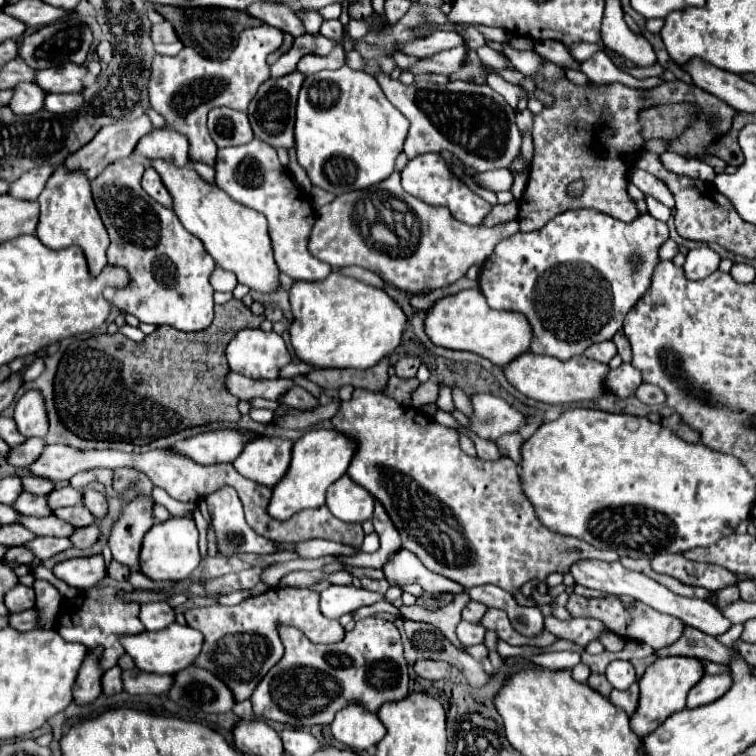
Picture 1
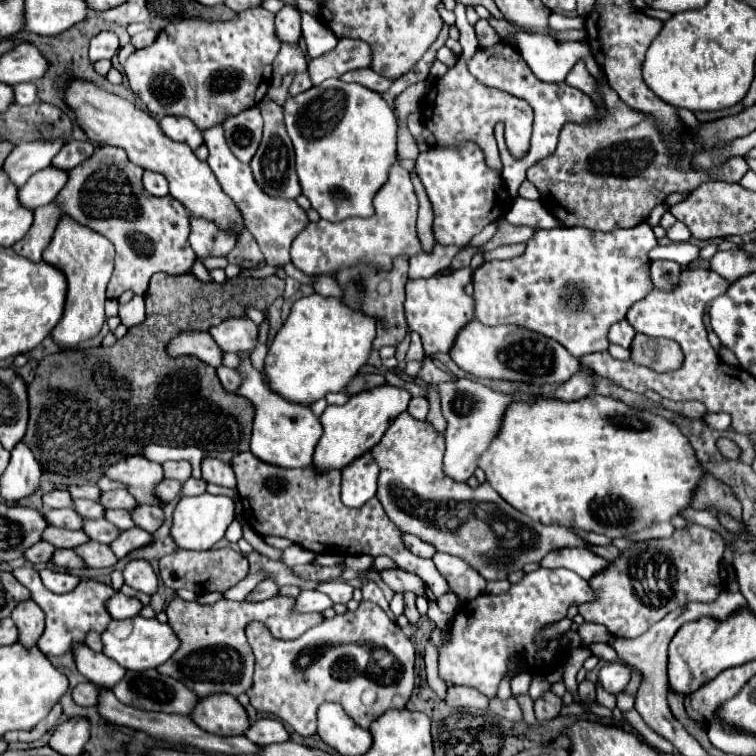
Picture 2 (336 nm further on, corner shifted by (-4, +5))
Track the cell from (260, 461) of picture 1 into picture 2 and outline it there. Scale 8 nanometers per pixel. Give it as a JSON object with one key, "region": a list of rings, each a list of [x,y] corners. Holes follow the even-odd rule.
{"region":[[[240,355],[240,357],[244,359],[244,363],[238,367],[238,371],[242,371],[246,379],[236,393],[252,399],[252,403],[256,405],[256,421],[252,427],[250,451],[264,463],[284,467],[284,469],[304,469],[306,465],[312,463],[314,447],[322,437],[322,425],[318,417],[308,407],[294,405],[278,397],[276,393],[270,393],[264,387],[260,373],[250,365],[250,357],[248,355]]]}

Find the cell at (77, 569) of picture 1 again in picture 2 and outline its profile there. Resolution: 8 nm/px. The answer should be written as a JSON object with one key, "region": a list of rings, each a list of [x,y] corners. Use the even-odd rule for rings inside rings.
{"region":[[[50,569],[40,571],[40,577],[52,593],[68,593],[68,591],[76,589],[76,585],[80,583],[80,577],[74,577],[74,575],[68,575],[68,573],[56,573],[56,571],[50,571]]]}

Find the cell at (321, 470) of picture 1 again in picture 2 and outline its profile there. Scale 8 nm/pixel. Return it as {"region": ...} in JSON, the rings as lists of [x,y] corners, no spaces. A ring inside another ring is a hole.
{"region":[[[382,385],[370,391],[362,391],[350,397],[346,405],[328,405],[320,417],[320,423],[324,427],[324,435],[316,445],[314,451],[314,461],[312,465],[316,467],[316,473],[326,473],[332,469],[344,469],[350,461],[358,459],[366,451],[370,451],[386,433],[390,423],[400,411],[406,411],[410,401],[410,393],[392,387],[392,385]]]}

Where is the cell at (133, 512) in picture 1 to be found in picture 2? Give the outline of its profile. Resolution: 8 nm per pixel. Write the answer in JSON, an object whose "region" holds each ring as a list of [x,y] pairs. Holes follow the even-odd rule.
{"region":[[[132,559],[124,567],[124,579],[126,579],[126,585],[138,591],[144,591],[146,595],[152,595],[158,587],[158,577],[146,559]]]}

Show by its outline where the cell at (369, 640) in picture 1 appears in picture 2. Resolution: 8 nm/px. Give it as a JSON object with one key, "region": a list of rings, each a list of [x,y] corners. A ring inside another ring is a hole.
{"region":[[[362,601],[356,611],[348,611],[344,615],[336,615],[334,619],[326,619],[322,625],[308,629],[298,639],[278,639],[274,637],[266,625],[260,621],[252,621],[246,627],[248,643],[254,649],[256,657],[256,673],[254,685],[248,689],[250,705],[262,713],[272,713],[280,721],[288,723],[296,733],[308,737],[316,733],[316,713],[322,703],[340,703],[344,711],[364,729],[370,727],[374,719],[378,719],[388,709],[404,709],[412,695],[414,687],[414,645],[404,635],[404,631],[388,619],[388,615],[370,601]]]}

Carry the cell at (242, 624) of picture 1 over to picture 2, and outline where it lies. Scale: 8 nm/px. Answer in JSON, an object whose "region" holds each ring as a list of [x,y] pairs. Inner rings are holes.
{"region":[[[274,595],[272,599],[250,603],[250,601],[228,601],[222,599],[214,605],[202,605],[198,601],[184,601],[174,597],[166,607],[168,625],[180,637],[180,649],[158,667],[160,673],[184,681],[198,697],[208,697],[214,693],[230,693],[238,697],[252,687],[254,677],[254,653],[246,641],[244,629],[250,621],[262,621],[272,629],[272,635],[280,639],[296,639],[306,629],[320,625],[324,621],[322,613],[300,613],[294,609],[296,597]]]}

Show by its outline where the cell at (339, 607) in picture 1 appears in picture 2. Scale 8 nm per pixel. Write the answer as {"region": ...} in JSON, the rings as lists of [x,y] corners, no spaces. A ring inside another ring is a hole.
{"region":[[[302,591],[298,597],[296,597],[296,607],[302,611],[302,613],[310,613],[310,611],[326,611],[330,609],[334,603],[328,595],[324,593],[318,593],[318,591]]]}

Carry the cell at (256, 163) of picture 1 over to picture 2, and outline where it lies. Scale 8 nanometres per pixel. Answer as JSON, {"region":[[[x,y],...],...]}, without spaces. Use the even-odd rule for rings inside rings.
{"region":[[[216,125],[208,131],[204,131],[204,143],[210,151],[210,155],[206,160],[210,165],[210,169],[214,171],[216,179],[222,185],[222,189],[234,199],[234,203],[242,211],[244,225],[254,235],[254,239],[258,241],[266,263],[274,265],[274,267],[284,267],[286,263],[290,263],[290,245],[292,245],[294,237],[310,223],[306,211],[294,199],[270,197],[268,193],[262,191],[262,187],[256,183],[256,179],[252,175],[250,165],[238,161],[234,157],[234,153],[228,149],[228,145],[224,141],[222,125]]]}

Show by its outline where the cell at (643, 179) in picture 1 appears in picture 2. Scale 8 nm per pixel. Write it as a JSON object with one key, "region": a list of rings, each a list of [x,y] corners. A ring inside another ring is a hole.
{"region":[[[676,221],[668,231],[666,231],[666,237],[670,241],[688,241],[690,239],[690,229],[682,223],[682,221]]]}

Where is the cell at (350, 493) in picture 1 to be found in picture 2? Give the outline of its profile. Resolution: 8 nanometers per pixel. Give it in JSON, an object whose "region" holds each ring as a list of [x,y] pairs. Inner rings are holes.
{"region":[[[364,453],[342,469],[342,503],[346,507],[362,507],[376,495],[378,465],[370,453]]]}

